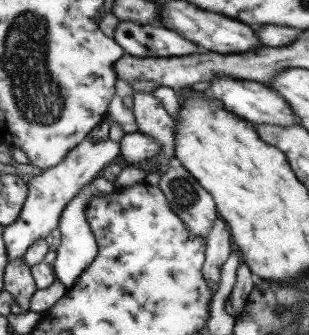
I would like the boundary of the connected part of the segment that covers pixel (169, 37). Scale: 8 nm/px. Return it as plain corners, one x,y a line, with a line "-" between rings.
122,21
115,40
128,54
141,58
190,55
197,52
193,42
161,26

